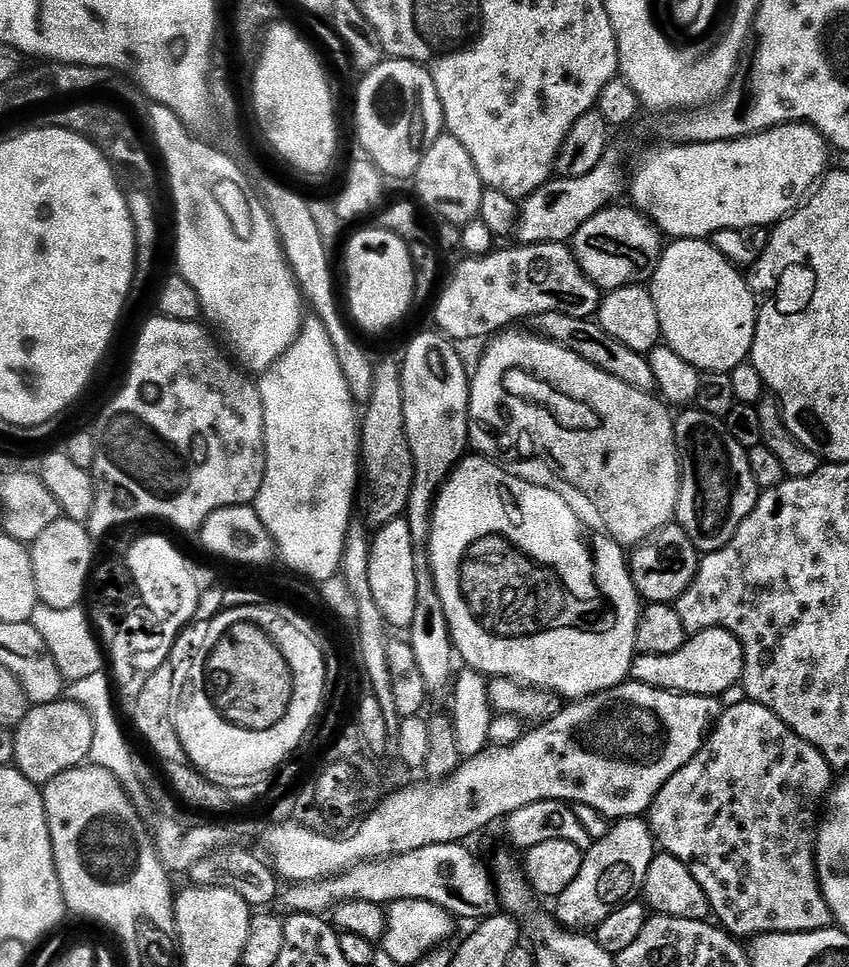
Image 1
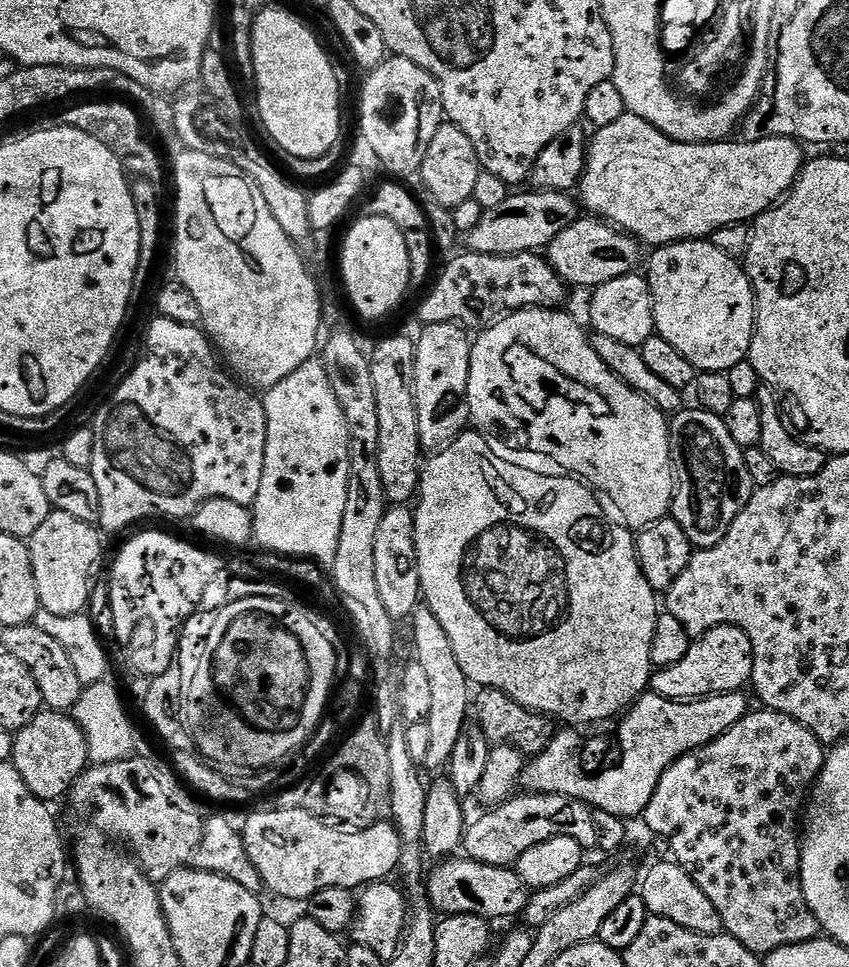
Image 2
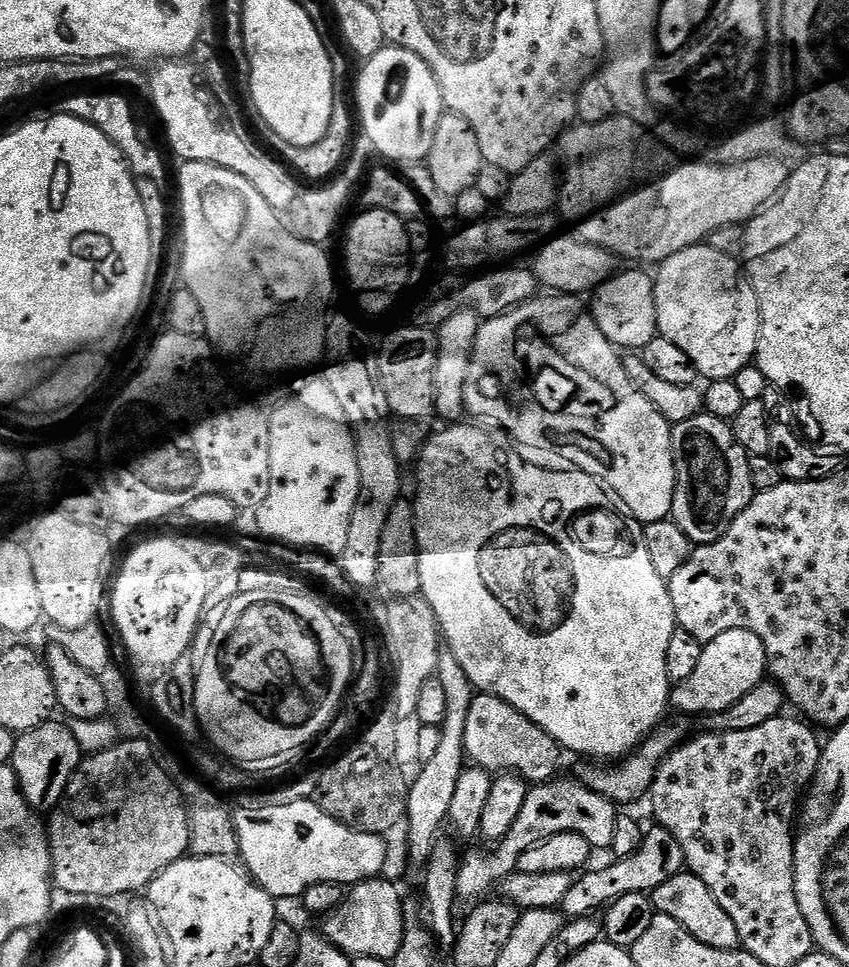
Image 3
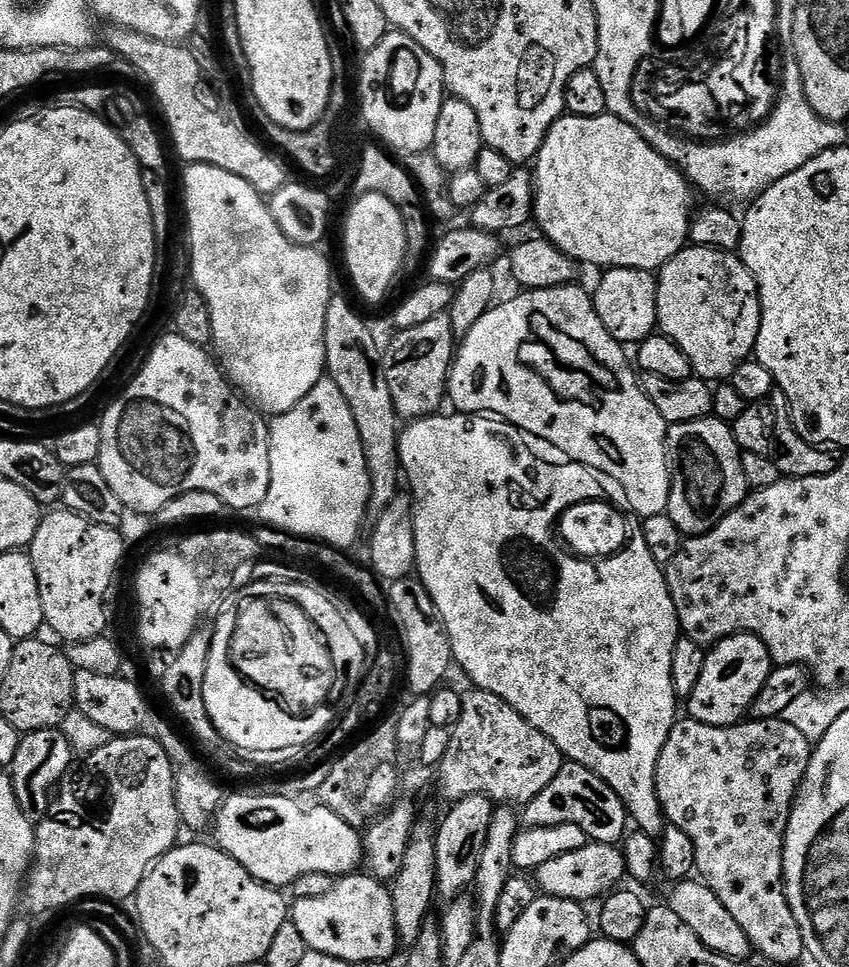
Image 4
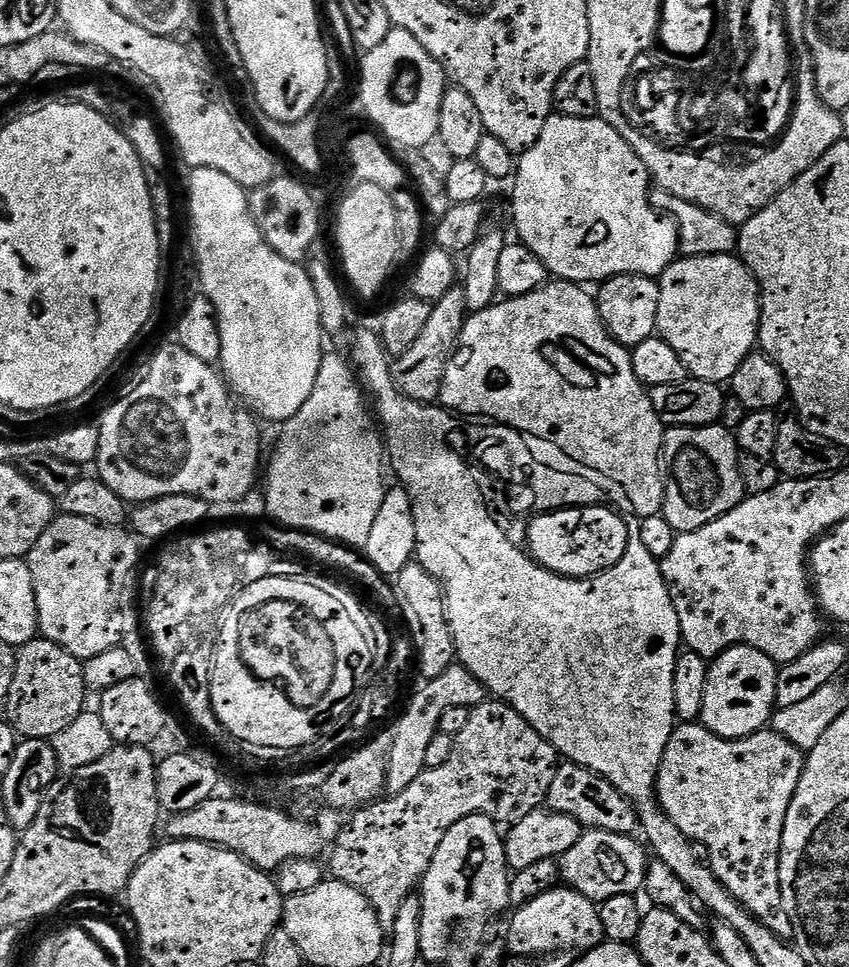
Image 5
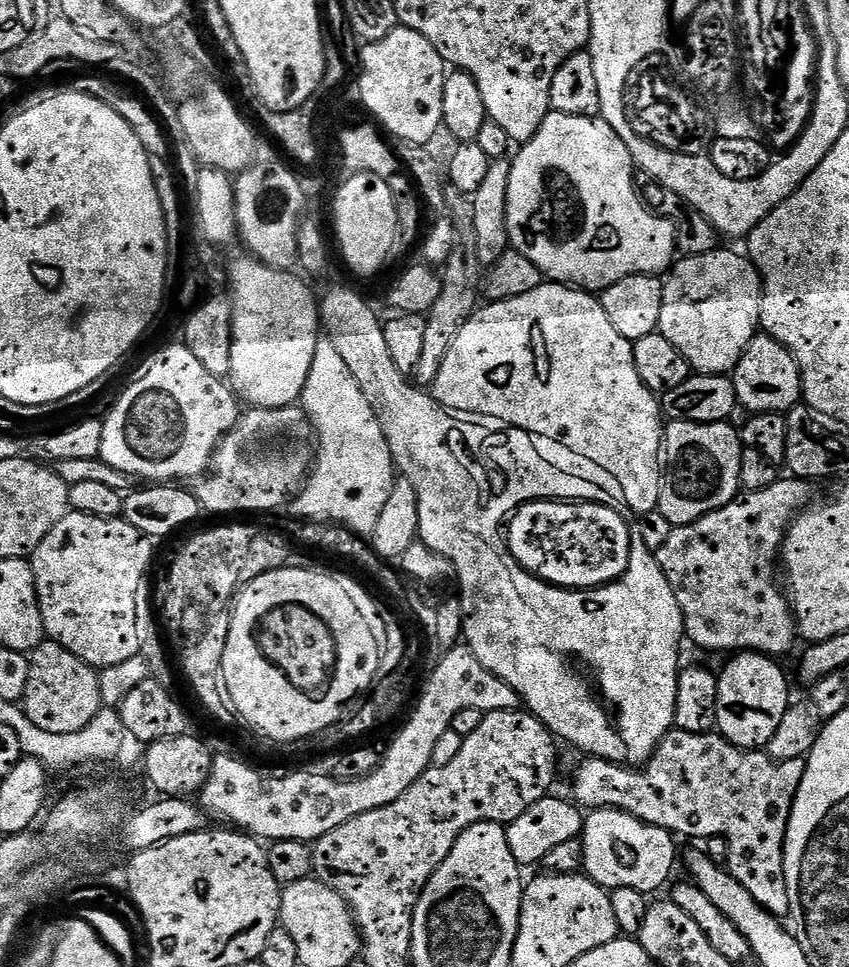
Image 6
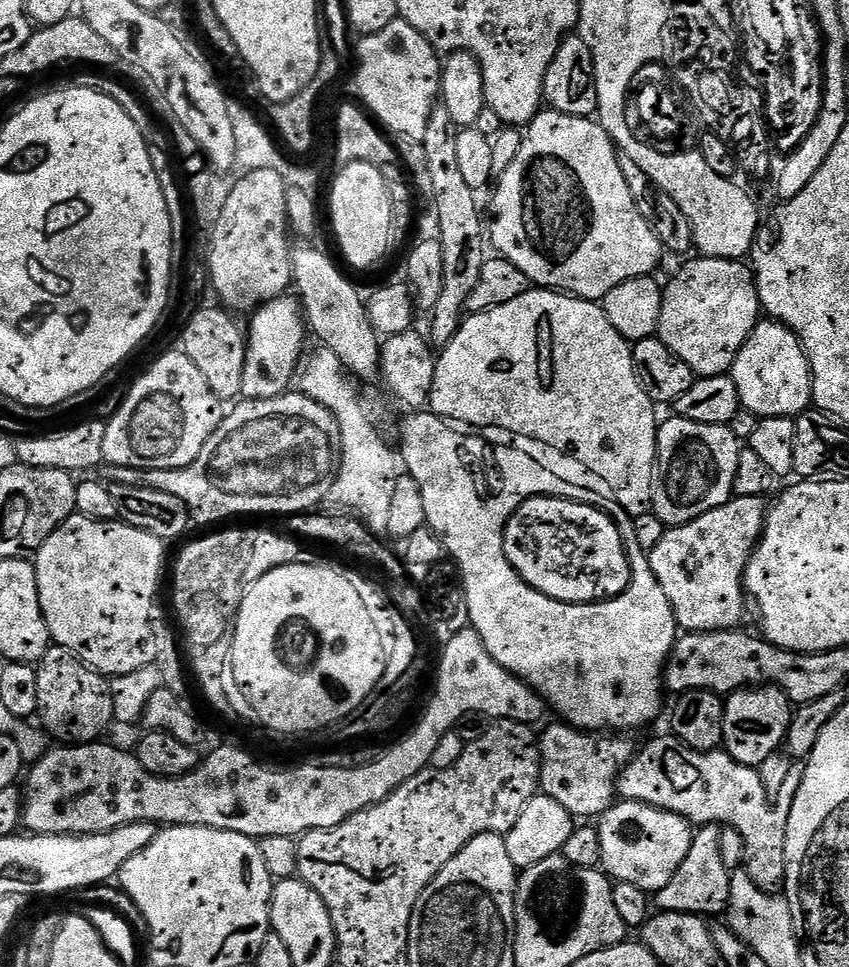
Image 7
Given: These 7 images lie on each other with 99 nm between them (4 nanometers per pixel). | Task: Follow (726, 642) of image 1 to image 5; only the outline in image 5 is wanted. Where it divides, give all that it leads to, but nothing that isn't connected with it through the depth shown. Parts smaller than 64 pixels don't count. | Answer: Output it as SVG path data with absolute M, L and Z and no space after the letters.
M733 644L724 649L719 656L711 661L706 678L706 698L702 698L702 710L699 723L714 734L727 740L741 740L755 732L765 731L777 711L776 706L776 673L778 665L762 650L752 648L749 644Z

